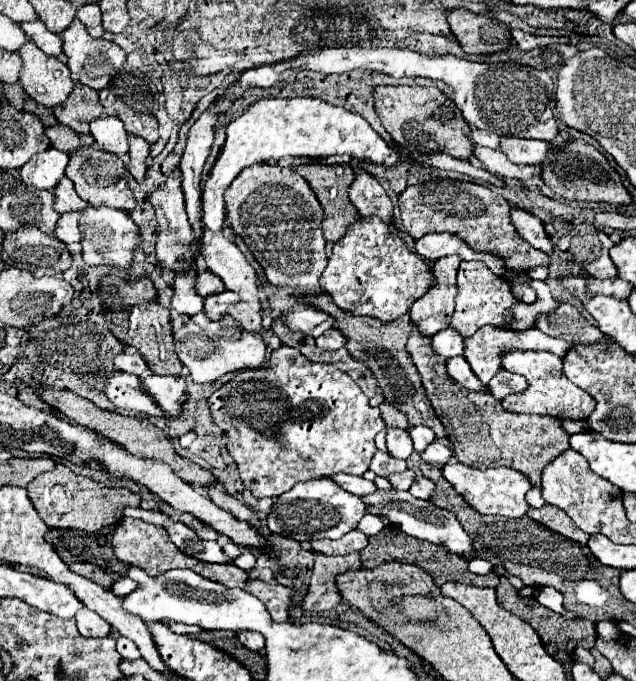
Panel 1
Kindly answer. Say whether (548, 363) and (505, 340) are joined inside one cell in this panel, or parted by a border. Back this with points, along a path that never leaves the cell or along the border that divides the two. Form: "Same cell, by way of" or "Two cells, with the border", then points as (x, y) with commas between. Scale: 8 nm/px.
Two cells, with the border (502, 370), (504, 354), (510, 353), (512, 350), (544, 351), (554, 353), (555, 355), (558, 355), (562, 358)

